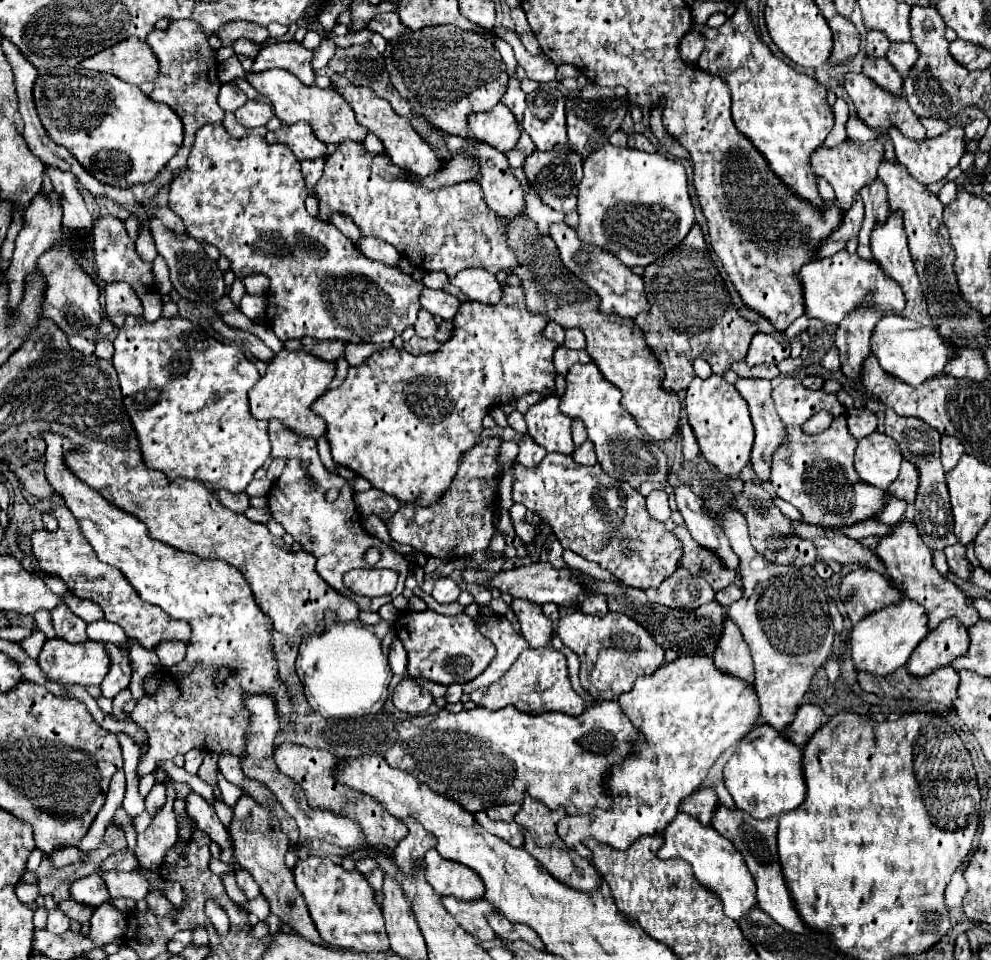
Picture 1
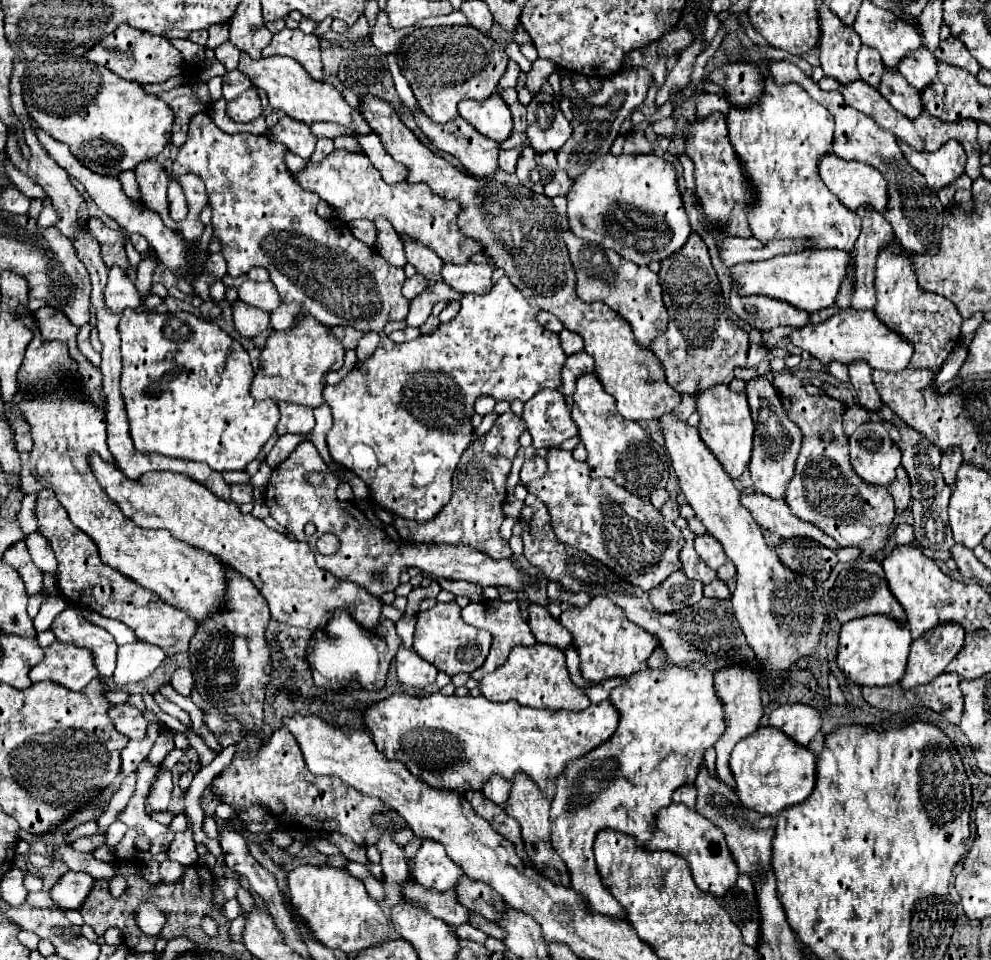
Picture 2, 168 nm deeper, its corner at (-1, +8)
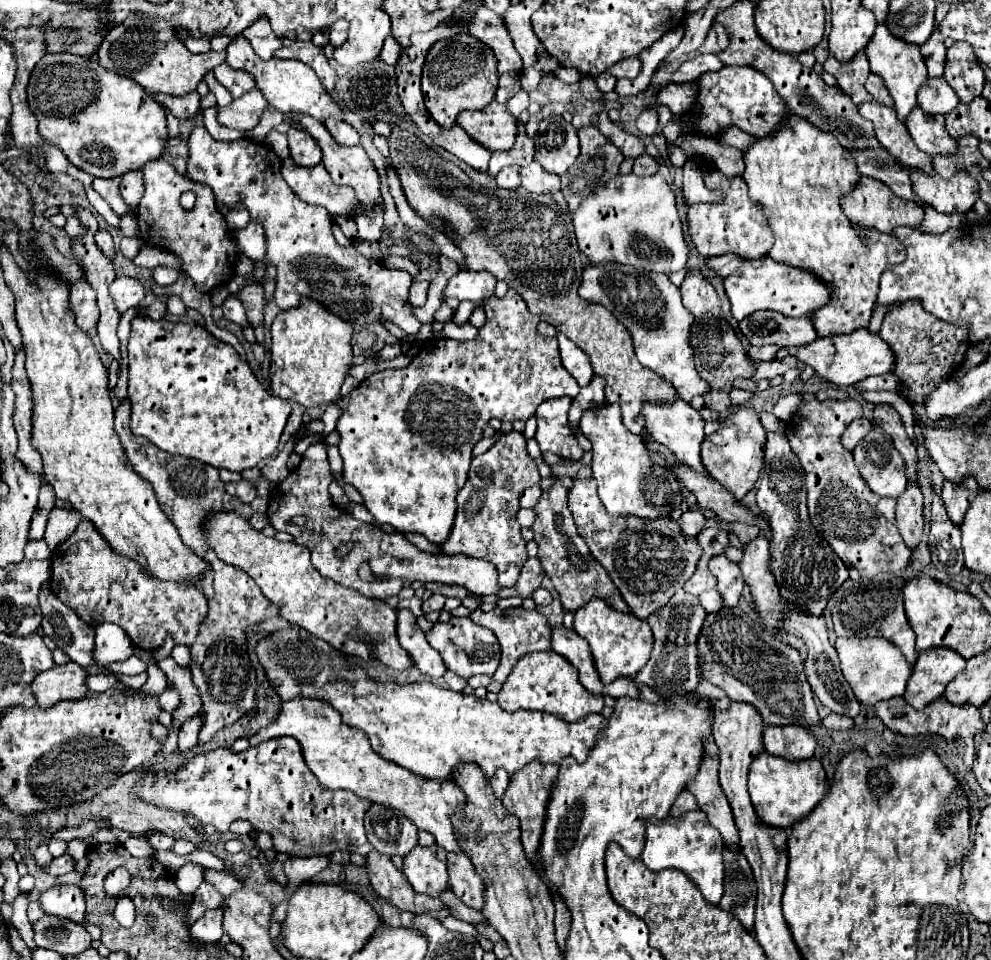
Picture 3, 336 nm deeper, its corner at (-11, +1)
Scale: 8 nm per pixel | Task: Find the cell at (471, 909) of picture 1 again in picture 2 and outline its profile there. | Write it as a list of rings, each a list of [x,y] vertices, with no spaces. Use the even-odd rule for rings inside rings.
[[[408,880],[404,898],[422,904],[432,916],[444,920],[450,926],[460,926],[470,922],[470,910],[458,902],[456,892],[434,892]]]

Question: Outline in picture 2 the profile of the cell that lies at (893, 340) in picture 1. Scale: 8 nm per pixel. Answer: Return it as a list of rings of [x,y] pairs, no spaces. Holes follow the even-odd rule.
[[[846,308],[842,312],[836,312],[826,322],[820,322],[816,326],[808,324],[804,328],[794,330],[790,334],[790,340],[794,346],[810,352],[814,358],[818,358],[824,364],[830,364],[832,360],[838,360],[842,364],[850,364],[852,360],[866,360],[872,368],[886,372],[902,372],[904,368],[908,368],[914,354],[914,344],[898,336],[898,332],[886,328],[886,324],[878,318],[874,310]]]

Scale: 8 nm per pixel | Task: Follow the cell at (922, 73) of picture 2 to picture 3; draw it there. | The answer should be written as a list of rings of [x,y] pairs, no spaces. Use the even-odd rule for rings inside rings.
[[[930,79],[928,87],[920,93],[918,105],[926,117],[936,117],[936,115],[948,115],[956,109],[960,99],[956,99],[956,93],[944,79]]]

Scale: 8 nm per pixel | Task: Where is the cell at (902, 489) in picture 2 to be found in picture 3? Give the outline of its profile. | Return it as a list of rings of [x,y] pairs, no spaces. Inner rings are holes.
[[[908,483],[904,495],[900,495],[896,505],[896,525],[910,549],[916,549],[924,531],[924,517],[922,517],[922,491],[916,483]]]

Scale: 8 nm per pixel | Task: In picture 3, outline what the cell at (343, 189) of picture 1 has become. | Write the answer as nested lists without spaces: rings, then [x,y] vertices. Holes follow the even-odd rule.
[[[284,159],[280,173],[302,201],[322,205],[332,215],[354,215],[352,209],[358,207],[356,195],[348,187],[336,187],[322,163],[316,167],[298,167],[292,159]]]

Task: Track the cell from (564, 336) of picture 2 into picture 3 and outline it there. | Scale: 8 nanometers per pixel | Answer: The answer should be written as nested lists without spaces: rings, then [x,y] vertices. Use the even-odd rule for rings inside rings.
[[[558,333],[558,345],[560,345],[560,357],[562,357],[562,365],[566,367],[566,371],[578,381],[580,387],[588,385],[592,379],[592,367],[588,363],[588,357],[584,355],[584,351],[580,351],[570,339],[566,339],[566,335]]]

